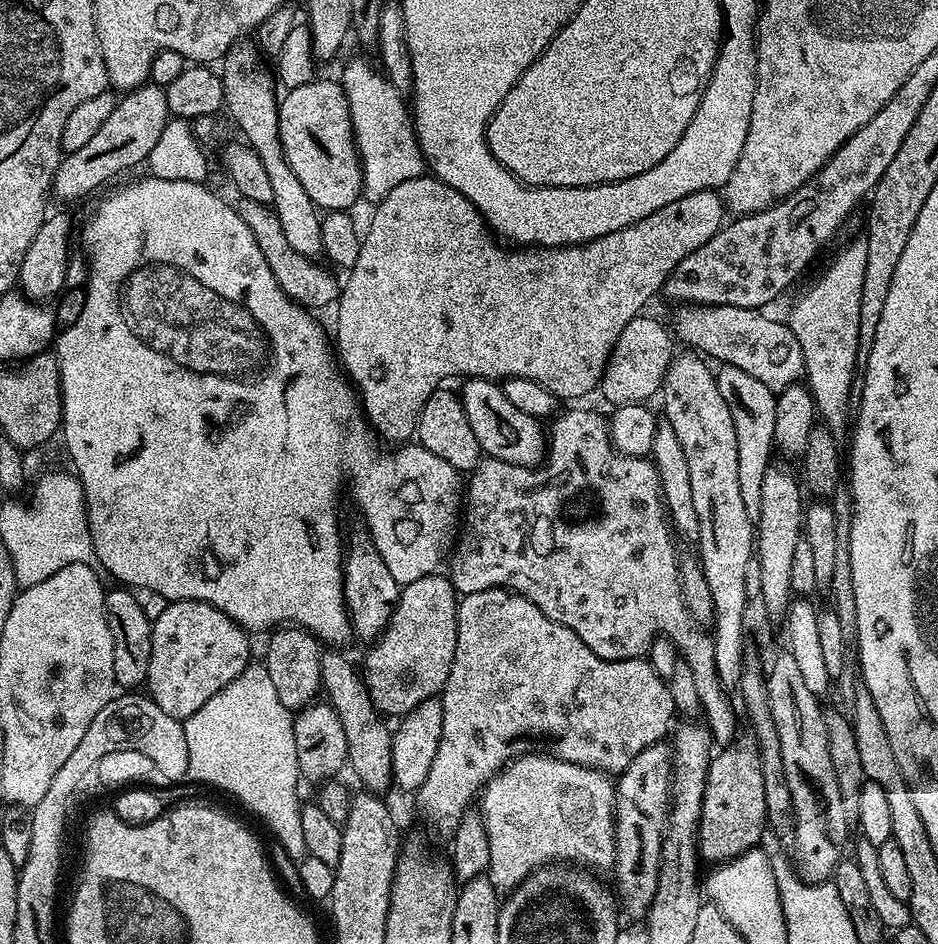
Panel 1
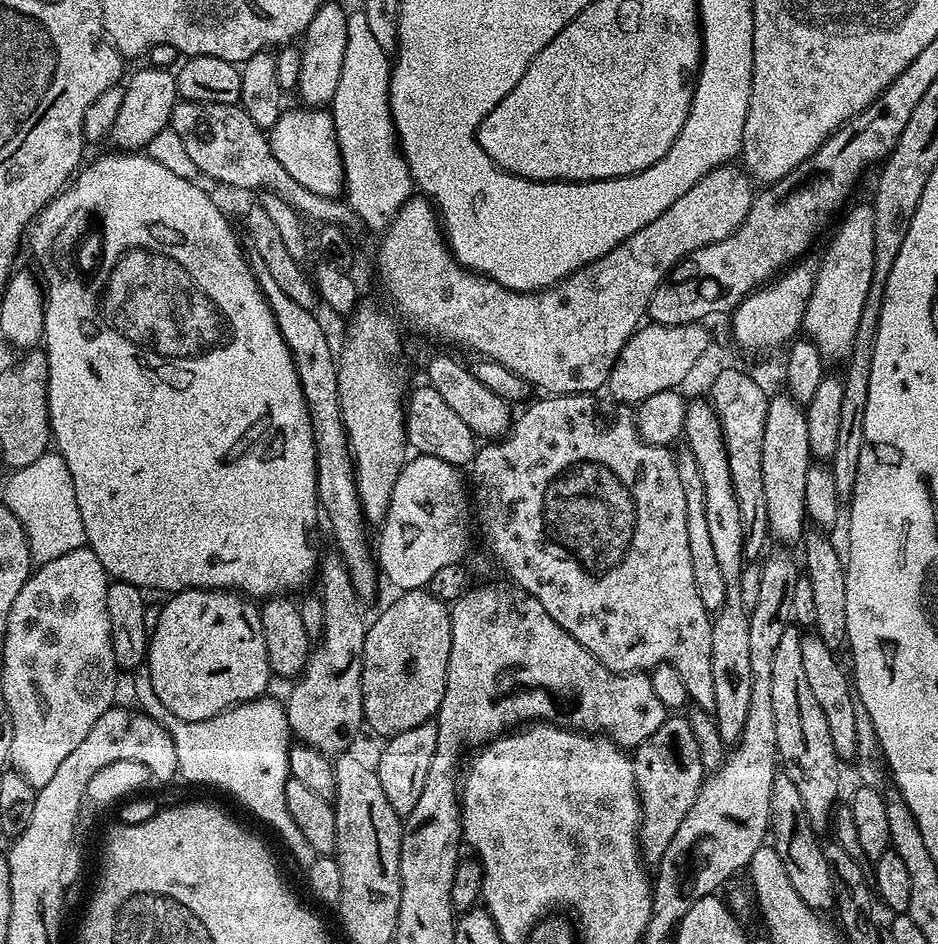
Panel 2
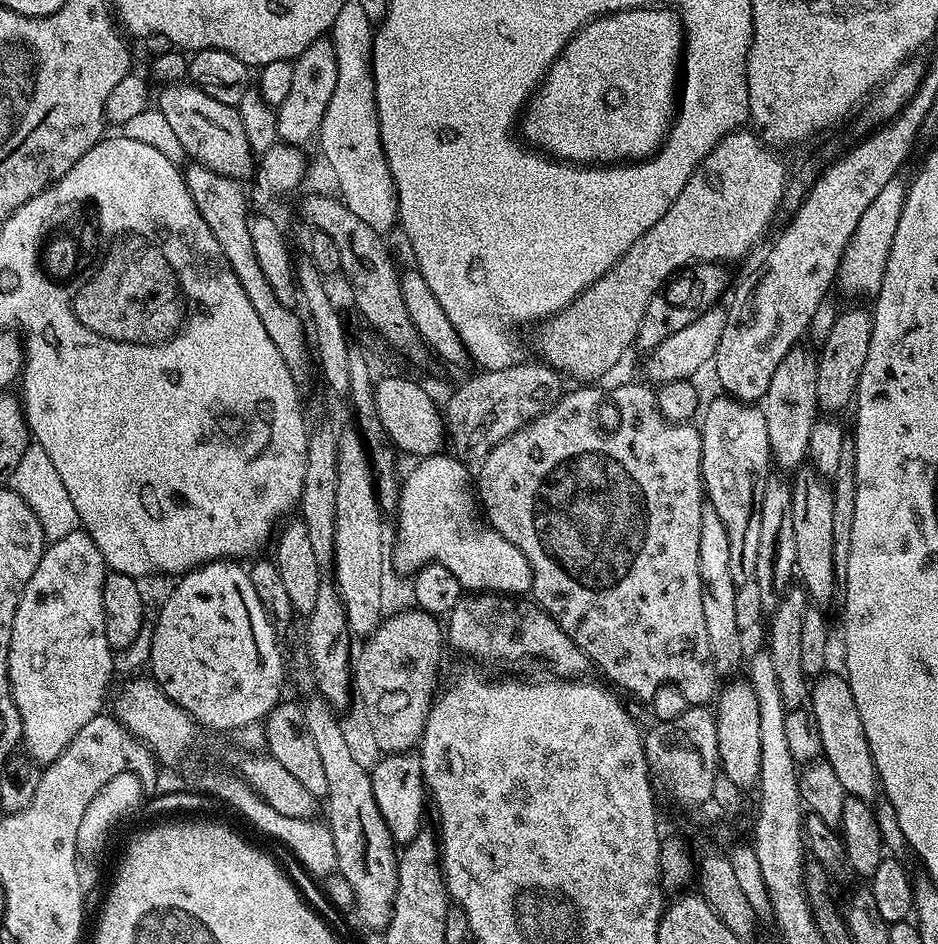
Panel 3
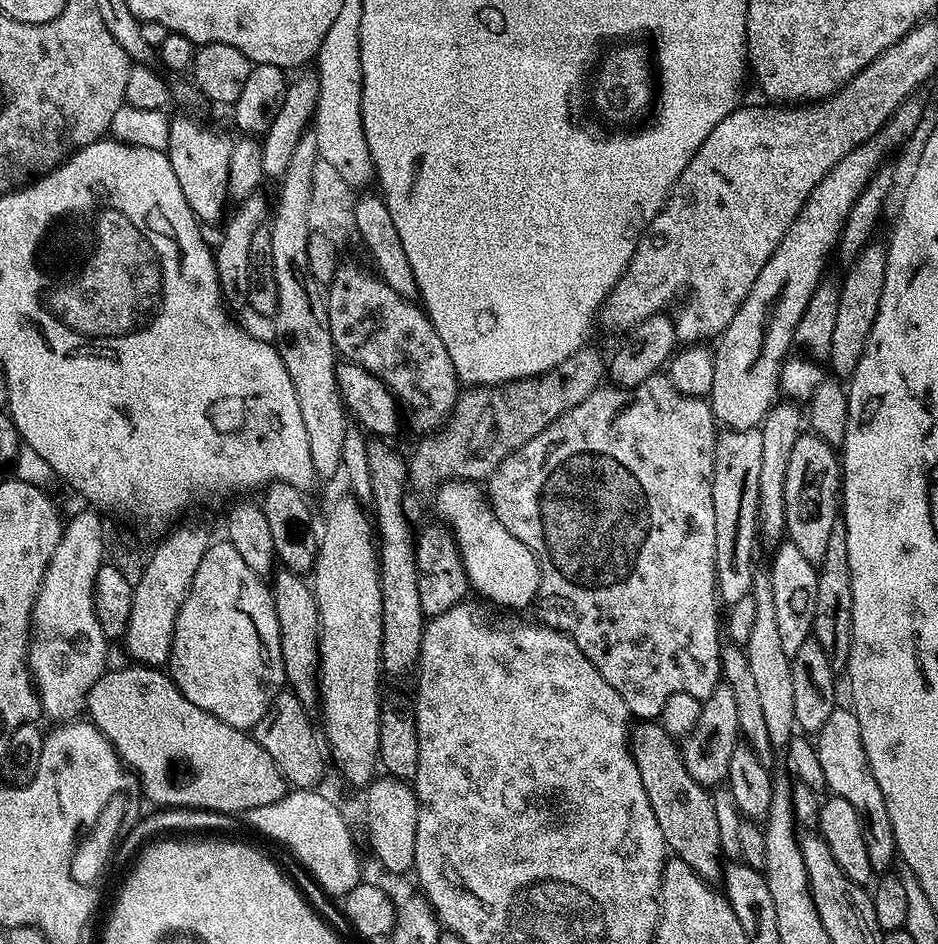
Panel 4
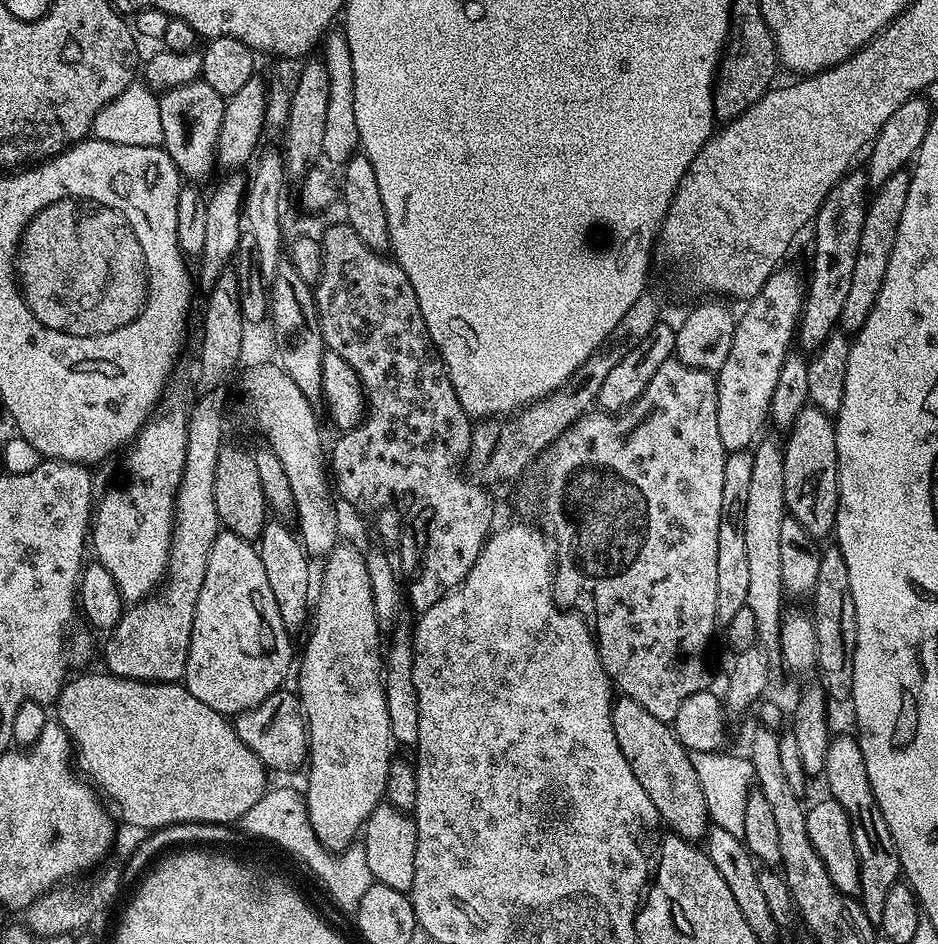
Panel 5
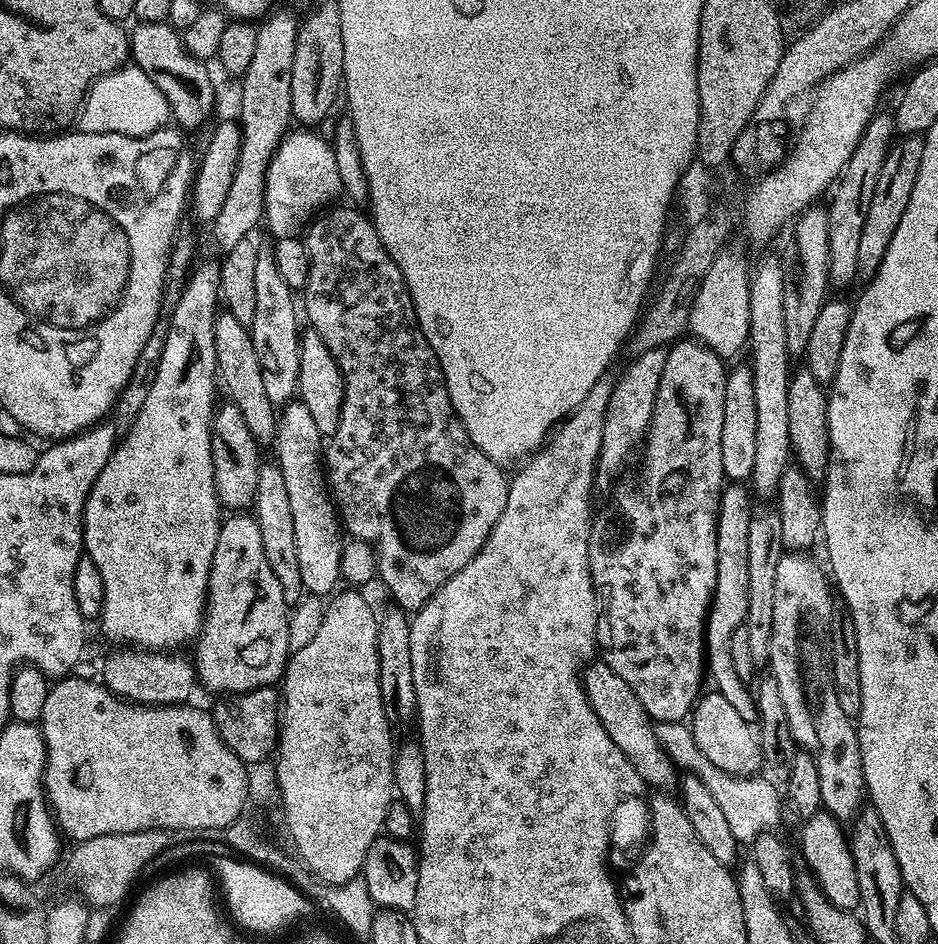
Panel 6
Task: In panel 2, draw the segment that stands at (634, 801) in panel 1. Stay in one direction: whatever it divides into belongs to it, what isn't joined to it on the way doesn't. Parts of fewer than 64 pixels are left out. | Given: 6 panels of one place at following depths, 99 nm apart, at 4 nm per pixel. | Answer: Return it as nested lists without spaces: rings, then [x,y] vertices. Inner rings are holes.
[[[669,715],[646,742],[634,749],[632,765],[640,799],[640,855],[645,865],[655,866],[666,854],[666,846],[670,846],[678,826],[682,826],[686,810],[694,806],[706,775],[687,715]]]

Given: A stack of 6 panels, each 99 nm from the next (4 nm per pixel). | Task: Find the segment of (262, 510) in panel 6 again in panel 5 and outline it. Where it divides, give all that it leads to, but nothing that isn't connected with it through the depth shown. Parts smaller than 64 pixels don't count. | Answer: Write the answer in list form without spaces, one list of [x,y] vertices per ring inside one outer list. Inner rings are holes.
[[[269,518],[258,541],[262,567],[266,569],[266,578],[270,581],[270,590],[274,593],[274,602],[278,606],[278,614],[282,614],[282,622],[289,633],[296,634],[300,627],[310,620],[310,601],[314,596],[314,572],[308,565],[310,556],[305,551],[299,535],[287,528],[280,518]]]

